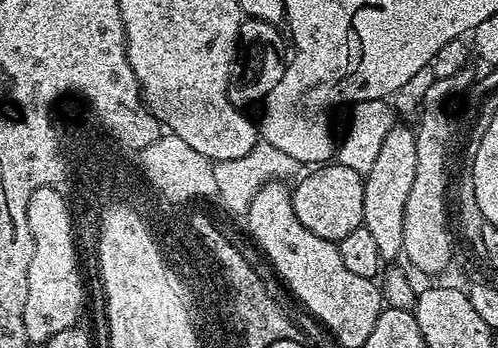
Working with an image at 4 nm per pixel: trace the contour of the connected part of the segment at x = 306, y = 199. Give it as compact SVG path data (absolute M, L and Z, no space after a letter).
M327 162L307 172L310 173L298 185L293 185L290 197L296 218L300 218L300 222L312 230L312 234L336 242L345 238L351 230L363 227L366 185L363 173L337 162Z

